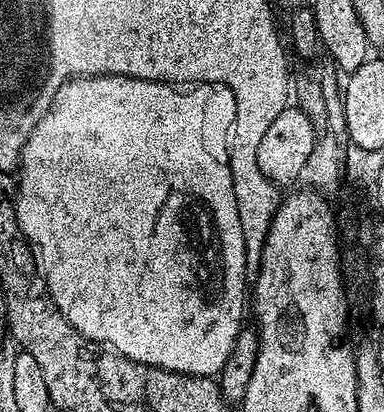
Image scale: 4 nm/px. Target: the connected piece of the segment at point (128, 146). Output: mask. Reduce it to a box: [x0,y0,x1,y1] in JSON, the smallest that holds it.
[16,74,248,378]

